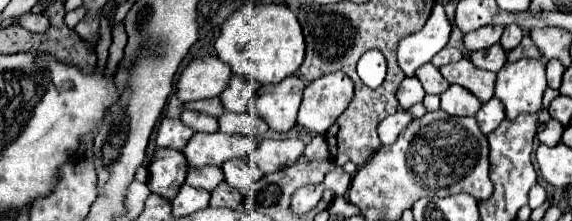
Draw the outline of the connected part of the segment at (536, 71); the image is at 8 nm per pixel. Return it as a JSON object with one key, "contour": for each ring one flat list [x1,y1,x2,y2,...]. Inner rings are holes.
{"contour":[[523,58,517,62,507,62,497,72,495,96,503,102,507,120,515,120,519,114,543,110,541,98,545,88,545,64,541,60]]}

